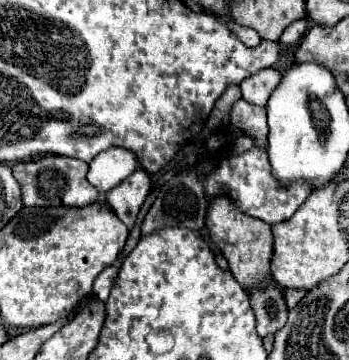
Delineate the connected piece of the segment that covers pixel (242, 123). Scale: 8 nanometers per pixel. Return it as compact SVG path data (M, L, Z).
M235 102L231 108L231 124L253 138L257 148L267 146L267 112L261 106L251 106L251 102Z

